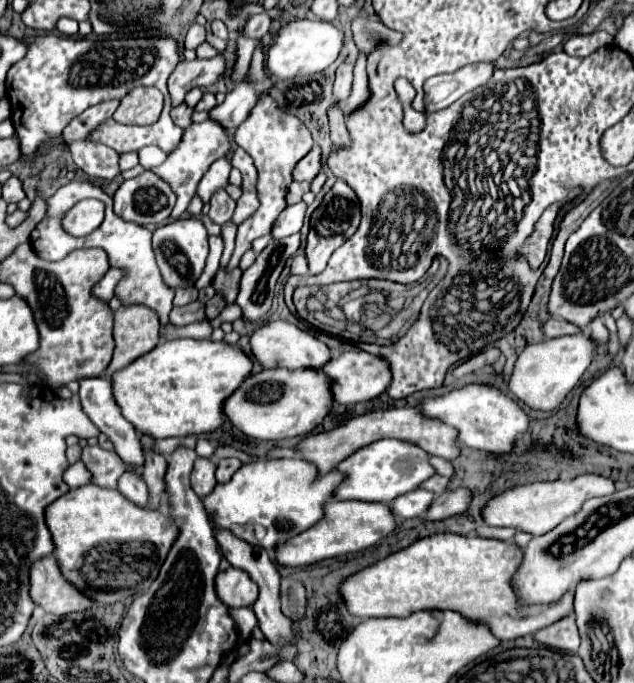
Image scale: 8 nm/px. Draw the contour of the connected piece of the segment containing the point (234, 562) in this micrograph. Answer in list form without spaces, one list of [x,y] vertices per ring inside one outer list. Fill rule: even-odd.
[[[214,527],[214,537],[218,541],[218,547],[220,547],[220,553],[230,561],[232,567],[236,569],[242,569],[246,571],[260,587],[260,597],[256,599],[256,603],[252,605],[256,617],[258,617],[258,627],[260,631],[264,633],[264,637],[278,649],[284,649],[284,647],[290,647],[292,645],[292,621],[290,617],[286,617],[280,609],[280,575],[270,559],[270,555],[266,553],[266,549],[262,547],[254,547],[242,539],[238,539],[232,531],[228,529],[222,529],[222,527]]]

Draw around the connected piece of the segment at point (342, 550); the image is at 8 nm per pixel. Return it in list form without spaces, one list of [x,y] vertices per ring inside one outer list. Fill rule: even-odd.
[[[330,501],[326,505],[326,515],[322,521],[318,521],[310,531],[304,531],[302,535],[296,535],[286,543],[286,547],[278,547],[276,561],[280,565],[310,565],[322,559],[340,557],[348,553],[358,553],[364,549],[374,547],[384,537],[388,537],[396,529],[396,517],[392,509],[384,503],[366,503],[366,501]]]

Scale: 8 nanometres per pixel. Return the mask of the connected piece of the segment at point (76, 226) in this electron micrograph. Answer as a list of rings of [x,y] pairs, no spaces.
[[[84,199],[76,203],[72,211],[66,213],[62,224],[64,230],[70,235],[80,237],[80,235],[88,235],[90,231],[94,231],[98,223],[102,223],[102,215],[104,215],[104,205],[100,201]]]

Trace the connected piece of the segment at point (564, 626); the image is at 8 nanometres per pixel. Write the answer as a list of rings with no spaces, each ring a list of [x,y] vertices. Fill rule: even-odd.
[[[568,615],[566,619],[552,623],[550,627],[540,629],[538,633],[534,633],[534,639],[546,647],[558,649],[558,651],[570,651],[576,653],[580,647],[580,635],[578,635],[578,627],[576,627],[576,619],[574,615]]]

